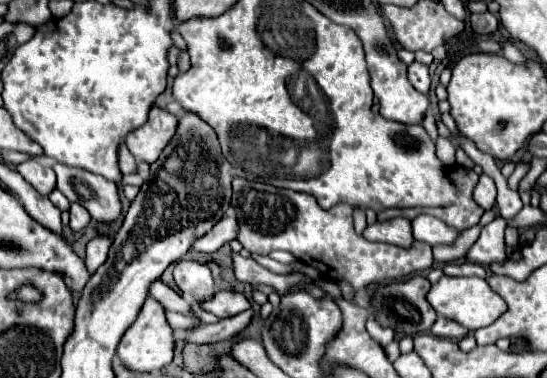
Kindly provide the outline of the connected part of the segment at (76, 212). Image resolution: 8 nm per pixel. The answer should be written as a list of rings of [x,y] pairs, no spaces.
[[[71,204],[69,214],[71,214],[69,226],[71,226],[71,230],[75,230],[75,232],[83,230],[83,228],[89,224],[89,220],[91,220],[91,216],[87,214],[87,210],[85,210],[83,206],[79,206],[79,204]]]

